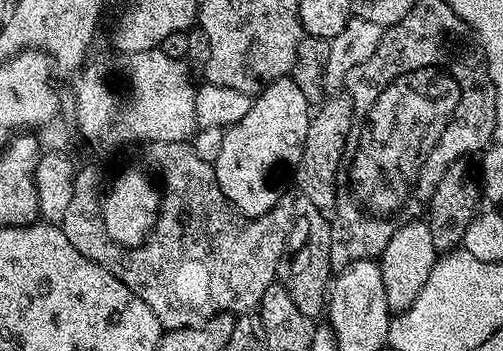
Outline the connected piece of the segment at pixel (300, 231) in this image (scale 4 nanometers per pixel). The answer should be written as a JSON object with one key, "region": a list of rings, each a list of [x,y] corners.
{"region":[[[300,197],[292,203],[292,228],[286,241],[284,255],[280,258],[278,283],[290,293],[290,301],[310,320],[323,312],[330,290],[330,280],[334,268],[330,261],[330,233],[332,225],[329,216],[323,211],[314,209],[310,201]]]}

